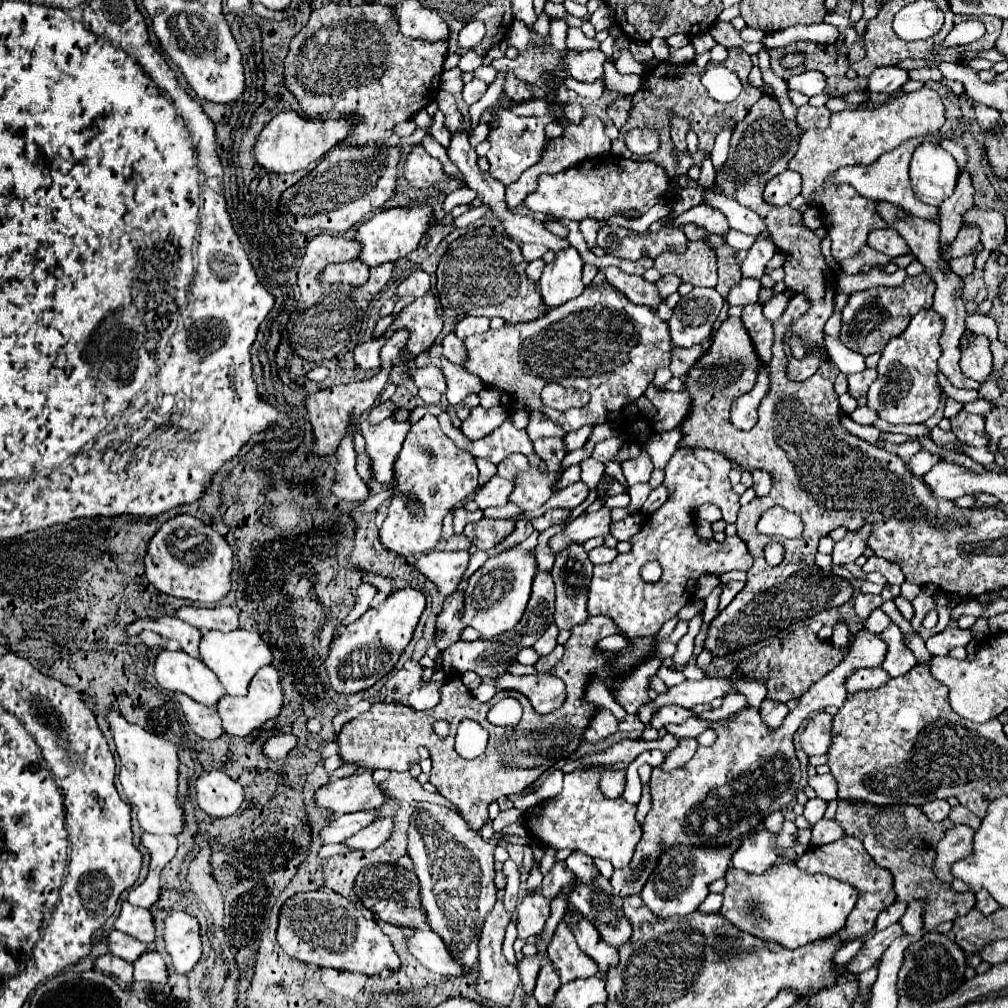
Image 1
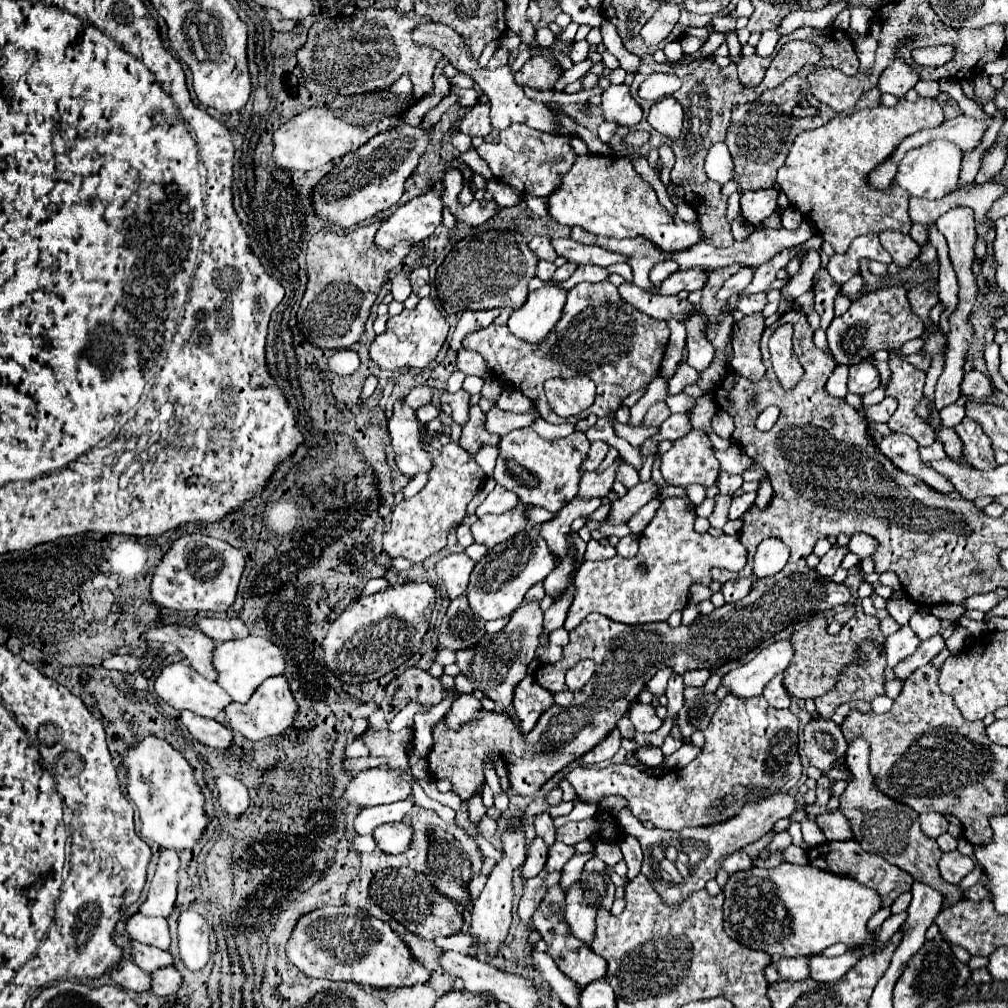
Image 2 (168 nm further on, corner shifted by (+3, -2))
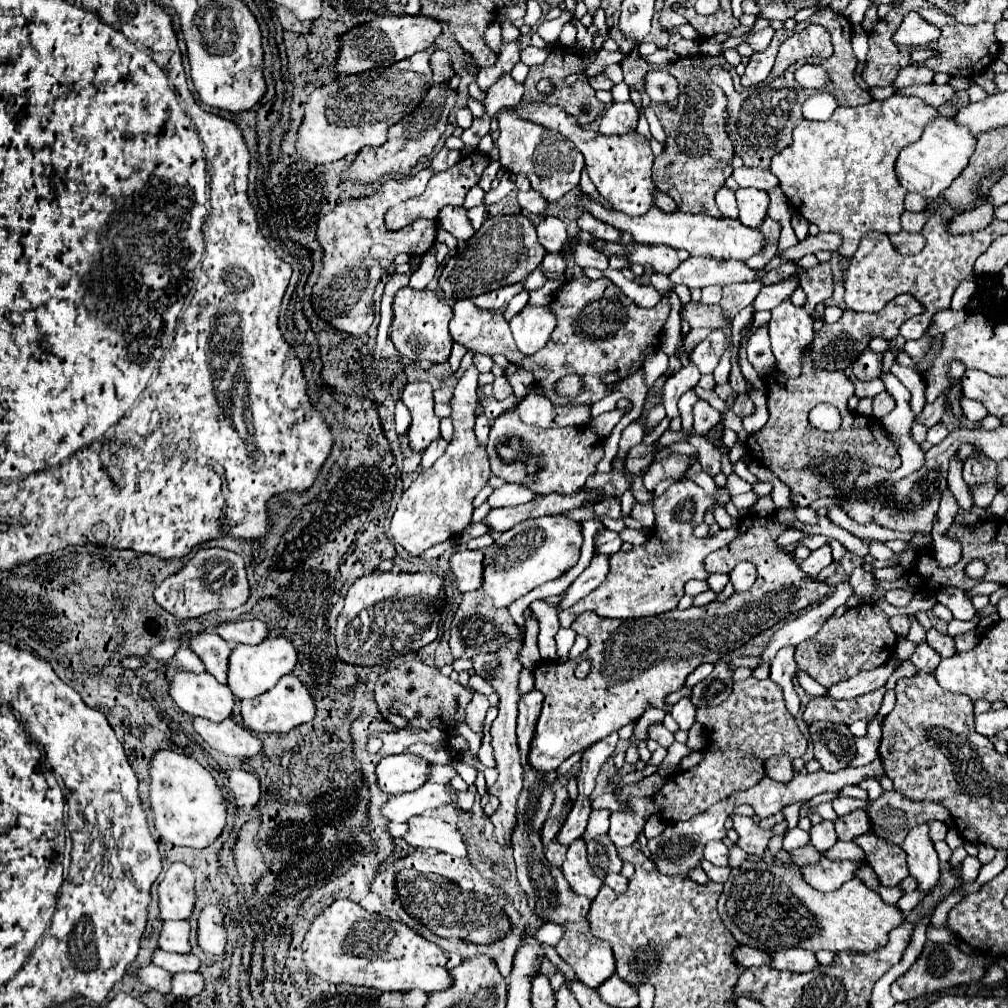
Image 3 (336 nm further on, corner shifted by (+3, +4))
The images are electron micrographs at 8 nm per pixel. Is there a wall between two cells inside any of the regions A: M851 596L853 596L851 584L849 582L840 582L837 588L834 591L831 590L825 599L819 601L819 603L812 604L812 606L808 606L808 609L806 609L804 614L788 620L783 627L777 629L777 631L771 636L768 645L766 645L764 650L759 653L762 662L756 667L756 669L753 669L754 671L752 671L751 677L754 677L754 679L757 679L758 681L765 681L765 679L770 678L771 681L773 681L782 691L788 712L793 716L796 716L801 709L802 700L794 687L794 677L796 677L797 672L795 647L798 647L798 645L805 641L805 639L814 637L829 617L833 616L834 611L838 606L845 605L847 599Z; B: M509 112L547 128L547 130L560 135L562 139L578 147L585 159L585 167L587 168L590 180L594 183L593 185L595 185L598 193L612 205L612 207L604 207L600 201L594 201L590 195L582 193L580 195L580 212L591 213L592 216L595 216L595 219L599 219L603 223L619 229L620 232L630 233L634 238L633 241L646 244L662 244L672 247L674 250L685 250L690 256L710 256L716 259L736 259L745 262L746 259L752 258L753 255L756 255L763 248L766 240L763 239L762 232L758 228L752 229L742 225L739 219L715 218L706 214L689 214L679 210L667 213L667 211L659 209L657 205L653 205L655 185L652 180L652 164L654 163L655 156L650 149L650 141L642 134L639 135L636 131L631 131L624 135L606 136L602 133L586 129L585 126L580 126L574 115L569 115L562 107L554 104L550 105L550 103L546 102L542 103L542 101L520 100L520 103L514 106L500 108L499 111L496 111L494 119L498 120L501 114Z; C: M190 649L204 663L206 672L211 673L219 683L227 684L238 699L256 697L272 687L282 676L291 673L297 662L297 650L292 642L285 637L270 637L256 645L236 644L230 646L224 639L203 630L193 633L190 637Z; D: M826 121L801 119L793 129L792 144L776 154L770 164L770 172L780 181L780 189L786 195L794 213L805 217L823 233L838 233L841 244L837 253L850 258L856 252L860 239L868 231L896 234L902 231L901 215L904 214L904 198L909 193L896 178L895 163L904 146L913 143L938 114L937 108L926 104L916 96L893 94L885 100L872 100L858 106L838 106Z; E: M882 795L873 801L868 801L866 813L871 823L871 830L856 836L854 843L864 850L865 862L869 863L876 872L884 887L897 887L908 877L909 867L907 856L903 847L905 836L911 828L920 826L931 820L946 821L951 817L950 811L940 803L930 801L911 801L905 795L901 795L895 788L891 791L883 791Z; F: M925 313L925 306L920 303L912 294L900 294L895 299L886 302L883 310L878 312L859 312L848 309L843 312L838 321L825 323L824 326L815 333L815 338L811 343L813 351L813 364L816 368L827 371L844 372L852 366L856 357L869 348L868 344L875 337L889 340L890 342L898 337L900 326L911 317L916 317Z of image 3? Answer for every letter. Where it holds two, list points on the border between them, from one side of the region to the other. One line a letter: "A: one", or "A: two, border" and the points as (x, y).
A: two, border (794, 647), (783, 646), (776, 653), (769, 665), (769, 677)
B: two, border (653, 205), (642, 214), (636, 215), (628, 215), (611, 207)
C: two, border (233, 646), (227, 660), (227, 683)
D: one
E: two, border (869, 832), (876, 834), (886, 842), (900, 847)
F: one

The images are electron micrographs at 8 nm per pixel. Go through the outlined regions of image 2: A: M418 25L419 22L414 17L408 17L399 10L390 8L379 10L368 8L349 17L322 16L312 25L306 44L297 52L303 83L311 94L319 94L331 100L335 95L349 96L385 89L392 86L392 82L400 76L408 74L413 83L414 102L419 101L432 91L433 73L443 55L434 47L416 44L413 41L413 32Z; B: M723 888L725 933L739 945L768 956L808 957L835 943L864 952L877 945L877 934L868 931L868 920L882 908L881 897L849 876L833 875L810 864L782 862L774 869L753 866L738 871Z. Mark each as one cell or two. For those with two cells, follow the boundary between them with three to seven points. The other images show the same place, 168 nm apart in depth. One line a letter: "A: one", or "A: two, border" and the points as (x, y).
A: one
B: one

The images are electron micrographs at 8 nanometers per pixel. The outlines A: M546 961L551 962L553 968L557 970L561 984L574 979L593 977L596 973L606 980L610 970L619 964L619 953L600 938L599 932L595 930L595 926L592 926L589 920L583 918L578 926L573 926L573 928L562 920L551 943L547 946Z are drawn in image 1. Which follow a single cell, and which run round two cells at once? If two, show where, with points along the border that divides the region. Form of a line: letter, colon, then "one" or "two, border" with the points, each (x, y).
A: two, border (571, 928), (570, 931), (576, 945), (591, 959), (597, 972)

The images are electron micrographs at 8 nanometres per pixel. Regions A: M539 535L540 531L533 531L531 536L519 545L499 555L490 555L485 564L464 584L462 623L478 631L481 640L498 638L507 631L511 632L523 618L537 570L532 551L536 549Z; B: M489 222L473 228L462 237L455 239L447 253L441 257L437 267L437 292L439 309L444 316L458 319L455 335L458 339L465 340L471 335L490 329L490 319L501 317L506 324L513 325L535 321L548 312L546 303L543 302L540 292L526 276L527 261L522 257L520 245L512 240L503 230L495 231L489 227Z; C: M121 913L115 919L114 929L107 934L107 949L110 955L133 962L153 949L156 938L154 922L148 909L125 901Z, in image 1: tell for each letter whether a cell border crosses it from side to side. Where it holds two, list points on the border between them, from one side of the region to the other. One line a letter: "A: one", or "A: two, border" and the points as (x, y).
A: one
B: two, border (489, 319), (486, 316), (468, 315), (458, 320)
C: two, border (114, 929), (130, 934), (140, 942), (151, 945)

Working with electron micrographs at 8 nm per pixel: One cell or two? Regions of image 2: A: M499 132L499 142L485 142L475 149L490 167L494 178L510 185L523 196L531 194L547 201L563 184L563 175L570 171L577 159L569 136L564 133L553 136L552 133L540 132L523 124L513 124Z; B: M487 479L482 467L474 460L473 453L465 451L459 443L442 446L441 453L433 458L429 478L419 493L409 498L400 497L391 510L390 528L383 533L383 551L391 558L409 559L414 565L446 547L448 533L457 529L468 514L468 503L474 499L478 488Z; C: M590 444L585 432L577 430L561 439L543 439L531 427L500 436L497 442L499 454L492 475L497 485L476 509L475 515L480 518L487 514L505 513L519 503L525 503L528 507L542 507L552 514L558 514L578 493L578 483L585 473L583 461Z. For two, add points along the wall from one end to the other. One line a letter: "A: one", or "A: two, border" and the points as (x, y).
A: one
B: one
C: two, border (497, 485), (509, 488), (521, 502)

